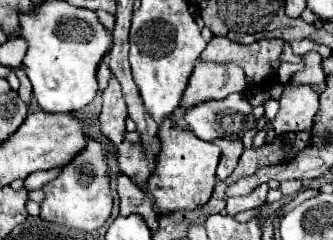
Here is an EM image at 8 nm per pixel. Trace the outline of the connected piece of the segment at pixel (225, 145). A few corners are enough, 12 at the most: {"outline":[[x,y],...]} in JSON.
{"outline":[[215,140],[221,148],[217,178],[225,180],[243,152],[243,142]]}

